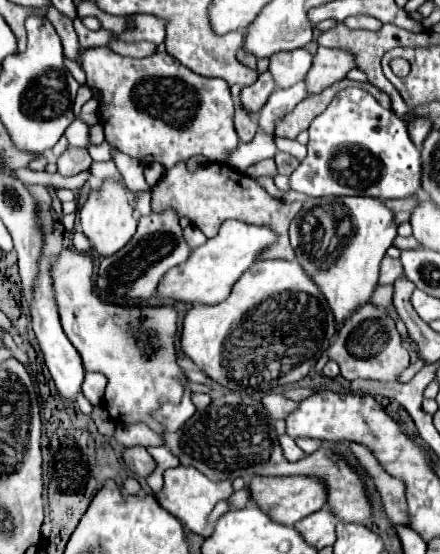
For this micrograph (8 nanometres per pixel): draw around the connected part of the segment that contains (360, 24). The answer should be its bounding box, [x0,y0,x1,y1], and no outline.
[344,16,382,30]

